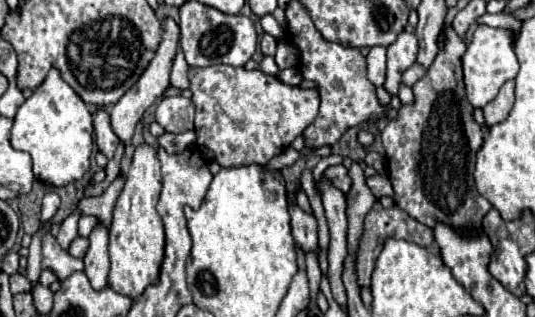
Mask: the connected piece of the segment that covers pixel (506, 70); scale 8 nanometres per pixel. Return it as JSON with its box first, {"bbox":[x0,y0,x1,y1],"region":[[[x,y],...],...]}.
{"bbox":[463,24,519,108],"region":[[[481,24],[475,34],[471,44],[467,44],[467,52],[463,56],[463,72],[465,72],[465,90],[467,98],[475,108],[483,108],[489,104],[499,88],[507,82],[513,80],[519,72],[519,62],[513,52],[513,32],[511,30],[501,30],[501,28],[491,28]]]}

